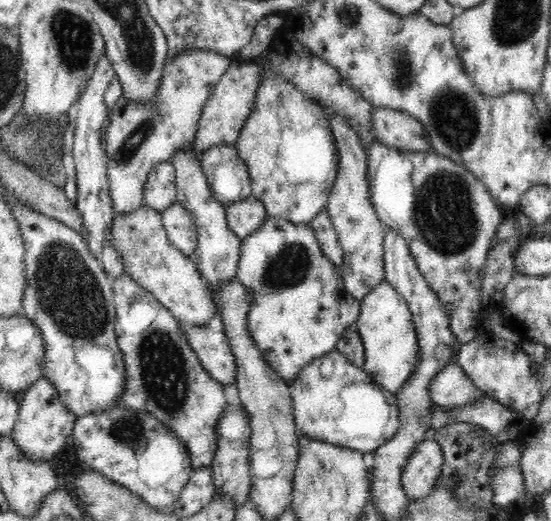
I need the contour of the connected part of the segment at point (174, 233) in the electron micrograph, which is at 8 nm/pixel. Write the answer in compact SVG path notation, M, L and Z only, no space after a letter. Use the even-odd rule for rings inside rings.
M176 201L162 214L163 226L170 243L184 255L192 255L197 248L197 231L192 216Z

